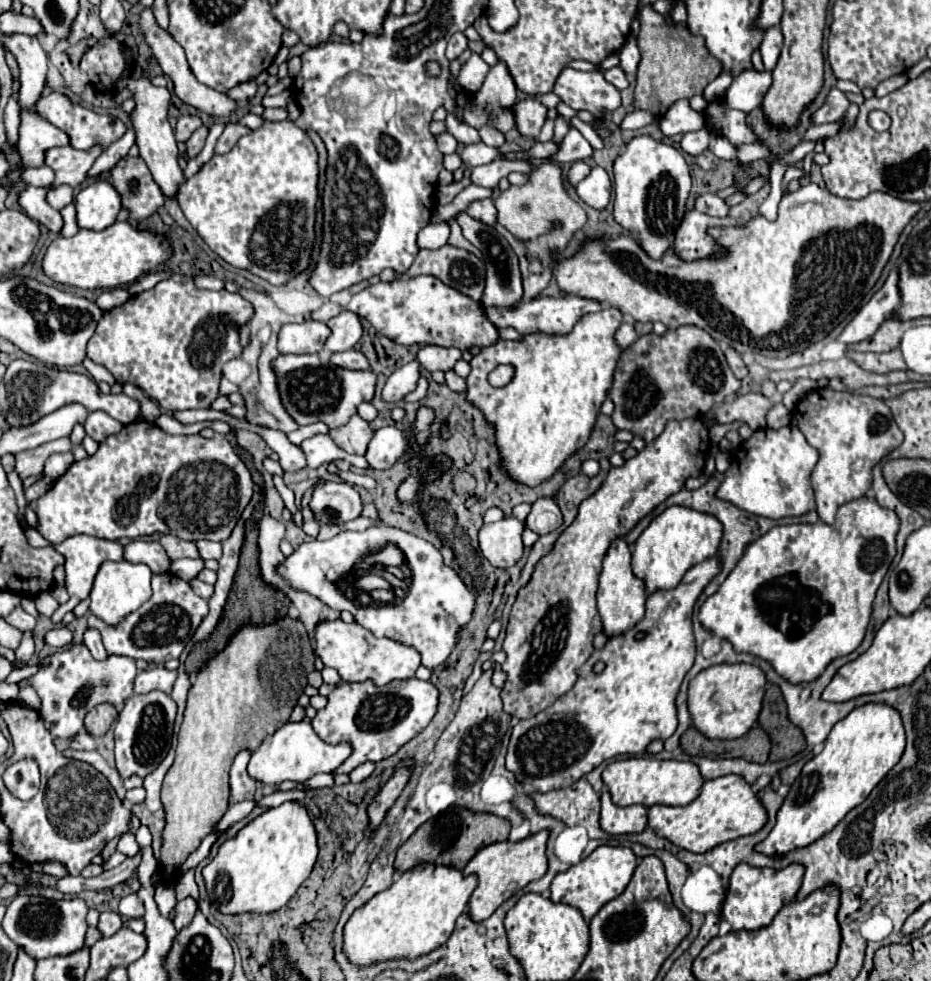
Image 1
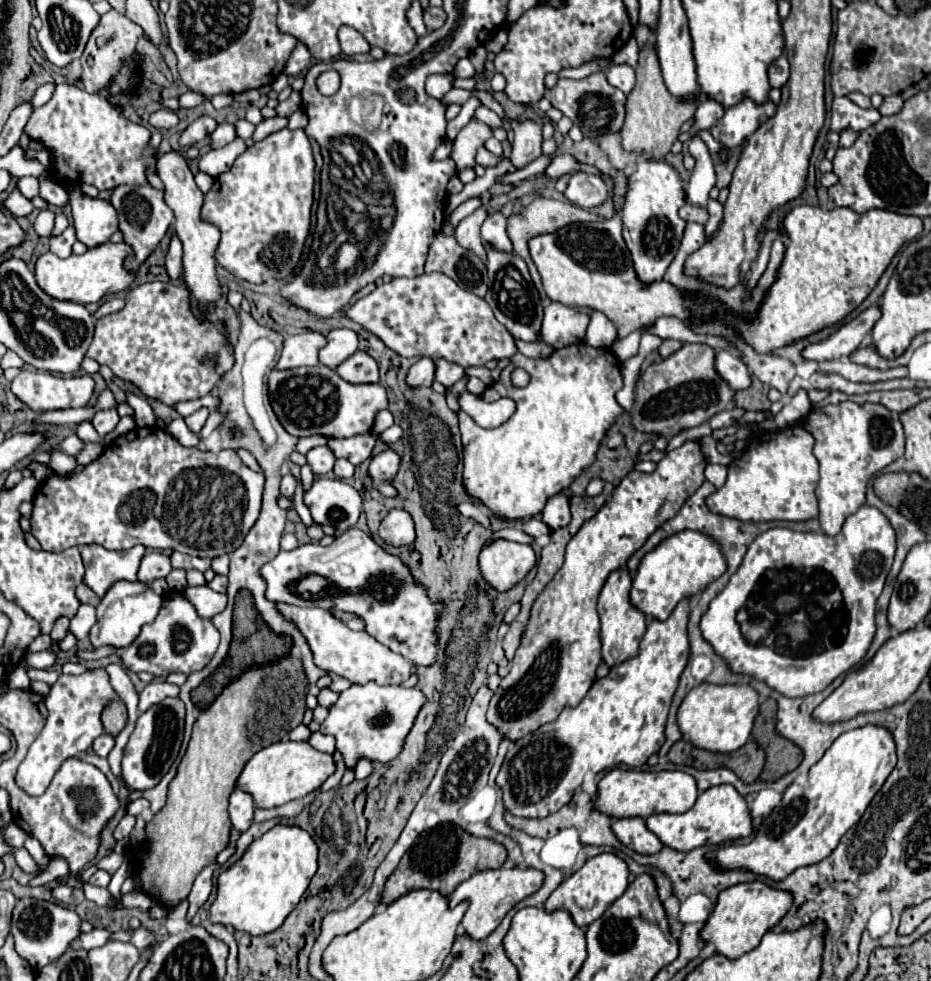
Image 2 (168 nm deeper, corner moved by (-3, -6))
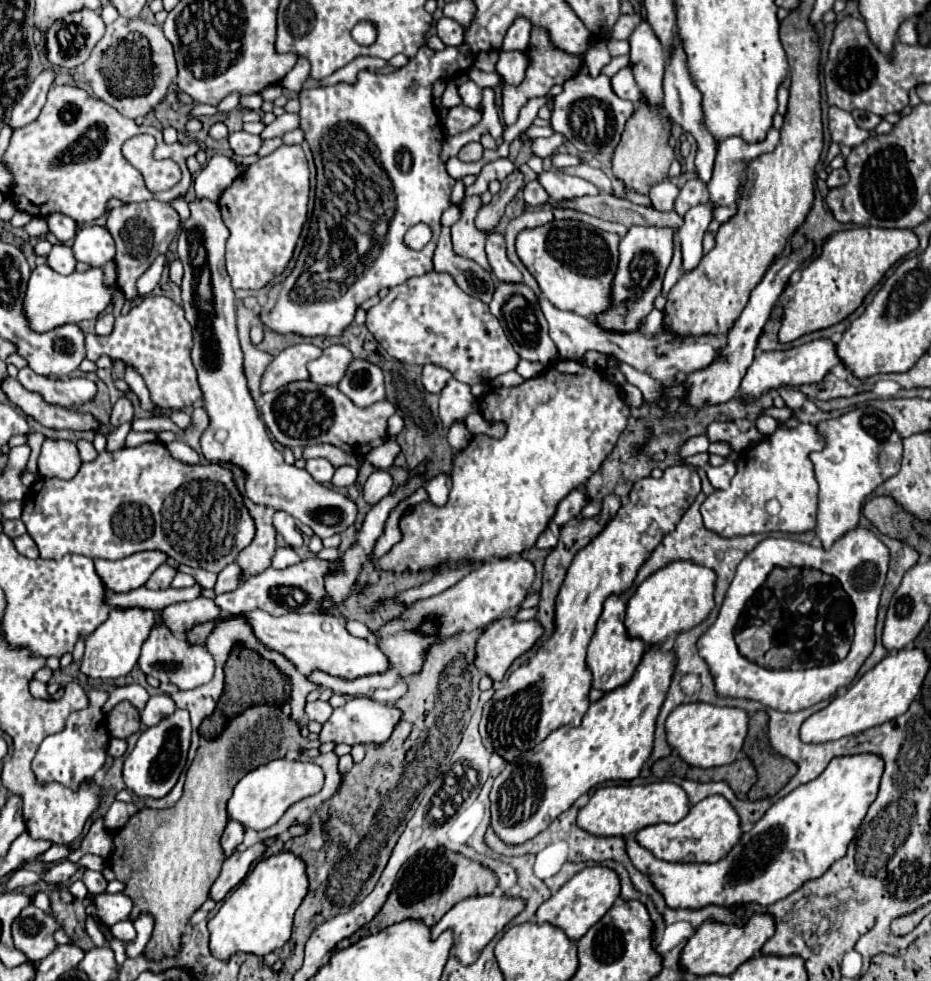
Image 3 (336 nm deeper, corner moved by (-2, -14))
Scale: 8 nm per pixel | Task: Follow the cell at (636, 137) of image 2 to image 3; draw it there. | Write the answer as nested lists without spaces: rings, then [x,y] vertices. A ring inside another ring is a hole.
[[[640,100],[636,112],[628,118],[628,124],[622,132],[620,144],[616,146],[612,162],[614,174],[626,184],[626,188],[646,194],[650,186],[668,178],[668,168],[676,158],[672,146],[668,144],[670,136],[672,136],[672,122],[664,116],[664,112],[660,108],[652,108],[646,100]]]

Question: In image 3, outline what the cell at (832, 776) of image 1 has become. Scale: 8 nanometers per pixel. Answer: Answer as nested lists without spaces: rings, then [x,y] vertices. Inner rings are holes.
[[[876,754],[832,758],[818,778],[772,804],[754,828],[718,862],[658,860],[634,838],[626,838],[626,854],[640,872],[650,874],[650,880],[664,894],[670,908],[702,908],[708,904],[742,906],[744,902],[768,906],[798,890],[806,880],[820,878],[846,854],[872,800],[876,800],[882,772],[884,760]]]

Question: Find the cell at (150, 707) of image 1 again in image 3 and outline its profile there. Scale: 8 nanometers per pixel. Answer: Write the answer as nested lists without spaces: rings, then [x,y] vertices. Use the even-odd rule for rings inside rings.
[[[176,710],[174,714],[164,718],[160,724],[146,728],[140,734],[134,750],[124,760],[126,788],[142,798],[166,796],[174,788],[178,776],[182,774],[182,770],[186,766],[186,756],[188,756],[188,748],[190,748],[190,734],[192,734],[190,716],[184,710]]]

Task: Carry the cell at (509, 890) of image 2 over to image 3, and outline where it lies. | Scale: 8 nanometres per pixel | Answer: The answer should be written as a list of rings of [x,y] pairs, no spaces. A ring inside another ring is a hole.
[[[470,896],[462,902],[458,902],[452,910],[448,910],[438,924],[432,926],[432,938],[438,938],[440,932],[446,928],[454,930],[454,954],[462,964],[472,964],[478,960],[480,952],[486,948],[486,944],[516,916],[524,910],[526,900],[524,898],[508,898],[508,896]]]

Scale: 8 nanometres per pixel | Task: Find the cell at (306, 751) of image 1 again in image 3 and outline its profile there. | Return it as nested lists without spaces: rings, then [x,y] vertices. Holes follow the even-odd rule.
[[[288,758],[272,760],[268,764],[262,764],[248,772],[232,792],[232,798],[228,800],[228,816],[238,820],[244,828],[252,830],[264,830],[276,824],[282,814],[298,800],[314,796],[324,786],[324,772],[314,762],[296,762]]]

